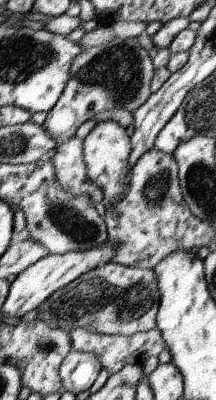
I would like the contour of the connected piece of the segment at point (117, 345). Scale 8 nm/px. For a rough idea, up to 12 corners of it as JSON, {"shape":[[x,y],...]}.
{"shape":[[158,328],[131,336],[71,331],[72,348],[94,354],[110,375],[158,357]]}

